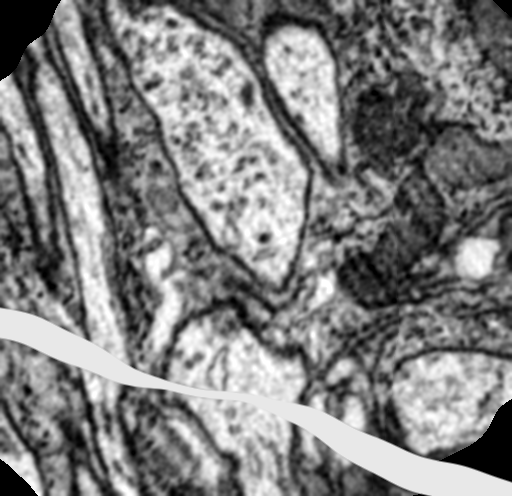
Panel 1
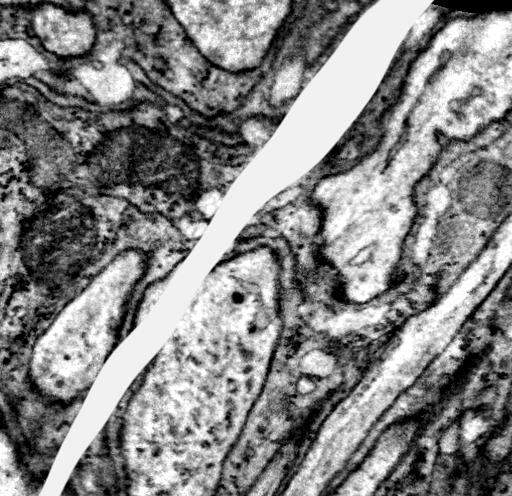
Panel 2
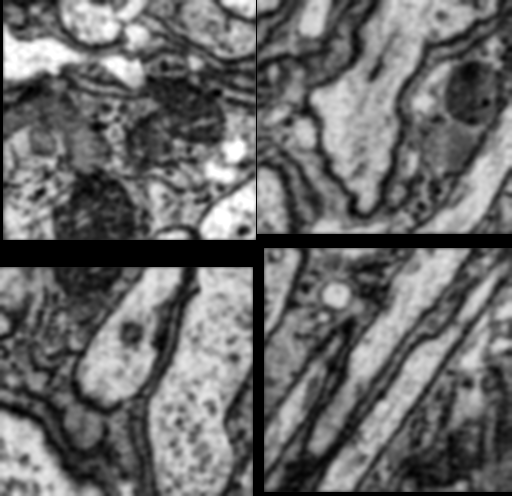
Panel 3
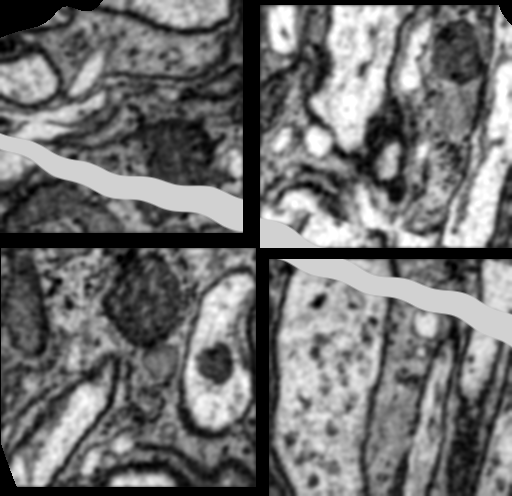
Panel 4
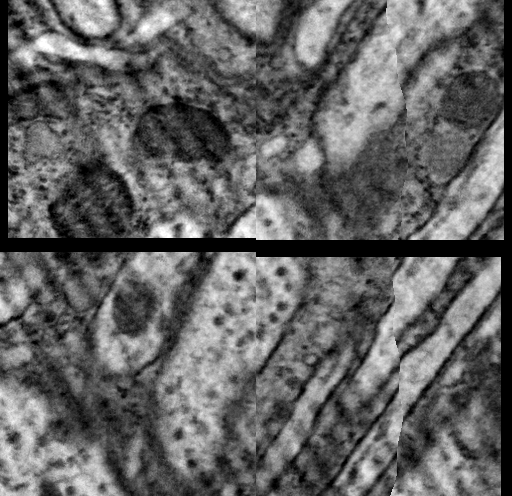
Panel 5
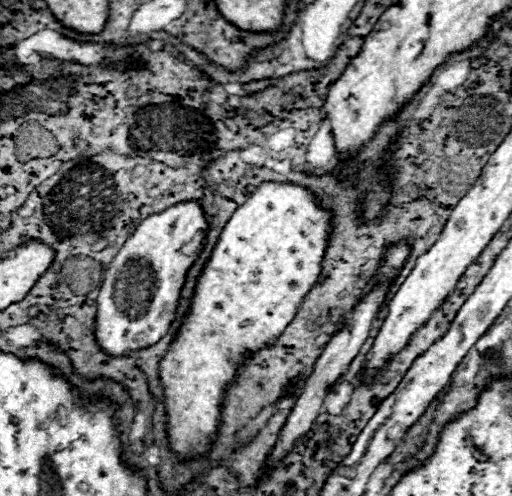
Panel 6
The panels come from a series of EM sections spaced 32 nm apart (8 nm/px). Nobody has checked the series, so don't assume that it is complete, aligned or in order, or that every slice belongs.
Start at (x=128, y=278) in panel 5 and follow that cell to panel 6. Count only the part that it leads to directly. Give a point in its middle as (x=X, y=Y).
(x=138, y=301)

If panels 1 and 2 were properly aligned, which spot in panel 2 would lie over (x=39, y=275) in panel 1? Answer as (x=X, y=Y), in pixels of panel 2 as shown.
(x=409, y=446)

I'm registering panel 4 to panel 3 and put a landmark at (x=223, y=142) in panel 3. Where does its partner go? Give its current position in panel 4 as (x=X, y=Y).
(x=221, y=164)

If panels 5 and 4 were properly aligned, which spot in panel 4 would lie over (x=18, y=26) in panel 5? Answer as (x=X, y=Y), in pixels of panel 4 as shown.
(x=0, y=125)

